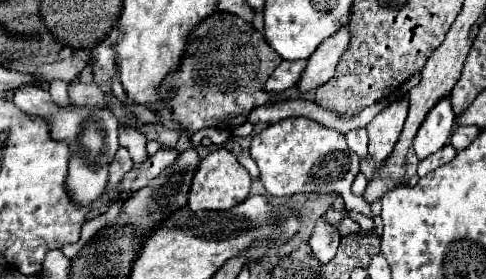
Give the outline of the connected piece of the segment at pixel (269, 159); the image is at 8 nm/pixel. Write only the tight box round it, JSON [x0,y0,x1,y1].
[249,119,359,205]

